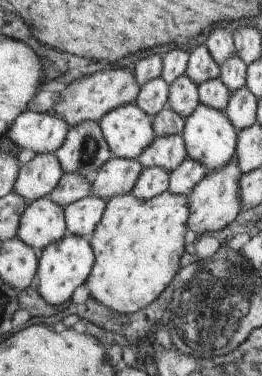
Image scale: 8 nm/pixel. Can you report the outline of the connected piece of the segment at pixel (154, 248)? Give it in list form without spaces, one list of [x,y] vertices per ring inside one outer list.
[[[168,191],[160,196],[154,196],[152,200],[142,200],[134,193],[115,196],[109,200],[105,219],[90,238],[97,252],[97,263],[86,286],[90,288],[93,298],[121,313],[137,313],[144,310],[144,306],[150,306],[154,298],[166,289],[170,280],[175,278],[174,274],[178,272],[188,232],[186,222],[189,222],[191,214],[192,208],[188,208],[188,198]]]

